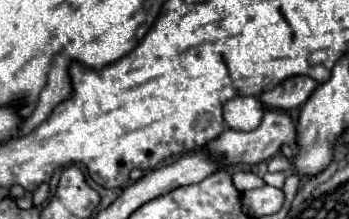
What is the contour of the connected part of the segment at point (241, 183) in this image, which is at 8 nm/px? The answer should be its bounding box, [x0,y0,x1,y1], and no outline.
[233,171,265,191]

